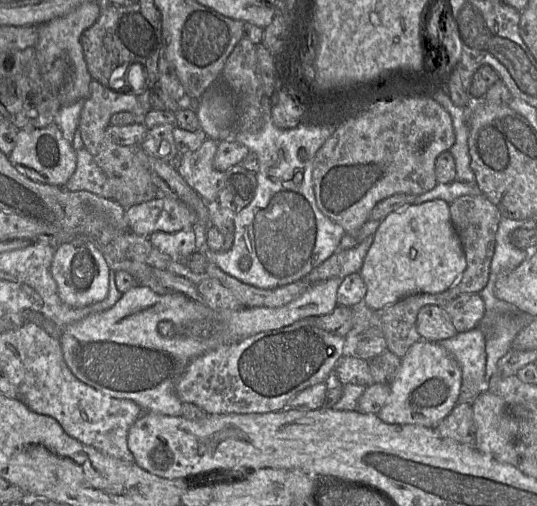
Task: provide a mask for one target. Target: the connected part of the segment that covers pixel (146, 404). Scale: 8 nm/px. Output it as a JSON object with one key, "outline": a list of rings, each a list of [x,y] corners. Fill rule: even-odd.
{"outline":[[[330,278],[312,284],[298,298],[281,307],[242,307],[223,311],[214,311],[180,292],[172,291],[160,295],[146,286],[137,284],[123,293],[110,309],[90,314],[67,326],[60,338],[63,357],[80,381],[103,394],[131,400],[138,404],[143,412],[181,416],[182,402],[176,394],[176,384],[195,358],[261,332],[288,326],[304,318],[330,314],[338,305],[336,294],[342,279]],[[165,320],[175,324],[176,336],[166,337],[159,333],[158,324]]]}

